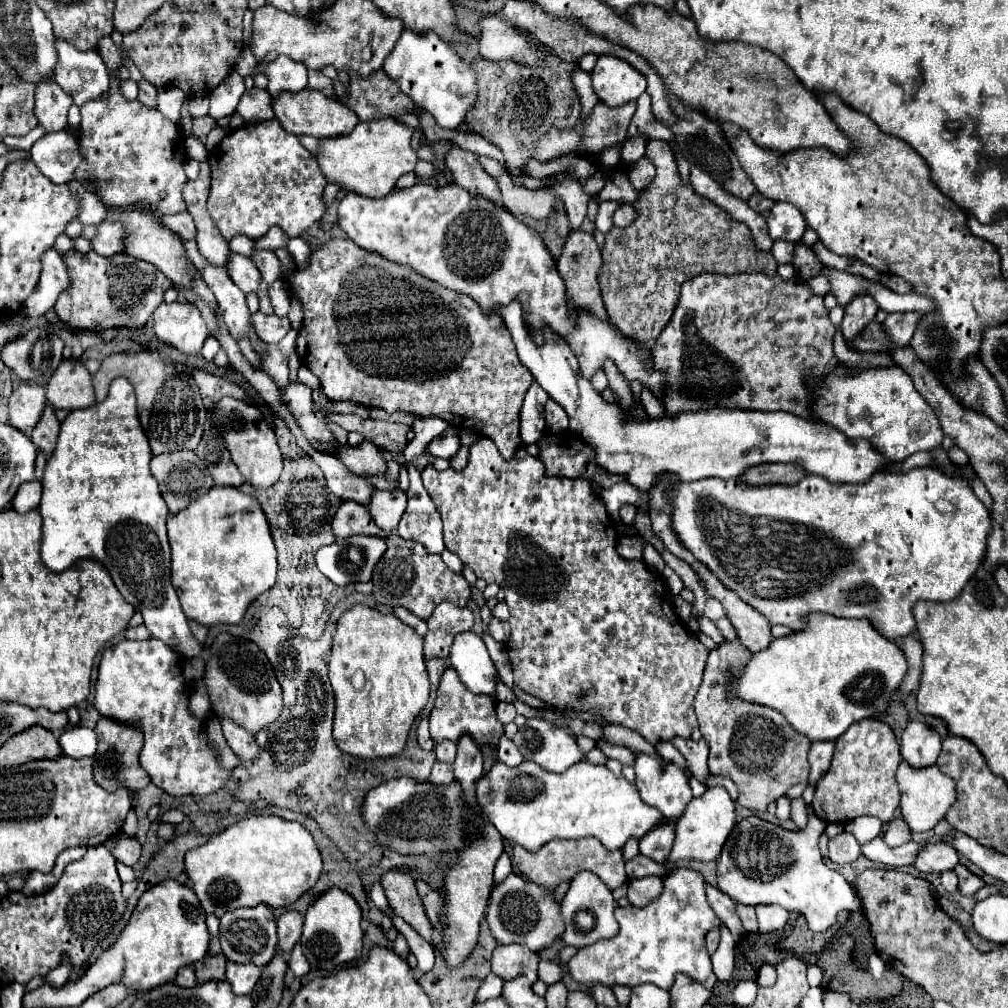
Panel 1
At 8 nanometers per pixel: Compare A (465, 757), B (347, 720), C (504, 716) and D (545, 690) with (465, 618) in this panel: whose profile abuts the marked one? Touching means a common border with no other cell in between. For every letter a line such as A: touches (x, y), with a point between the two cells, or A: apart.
A: apart
B: touches (423, 649)
C: apart
D: apart

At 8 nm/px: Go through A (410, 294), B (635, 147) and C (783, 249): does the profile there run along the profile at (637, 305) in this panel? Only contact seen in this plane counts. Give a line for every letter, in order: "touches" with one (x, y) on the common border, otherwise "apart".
A: apart
B: touches (645, 148)
C: touches (773, 258)

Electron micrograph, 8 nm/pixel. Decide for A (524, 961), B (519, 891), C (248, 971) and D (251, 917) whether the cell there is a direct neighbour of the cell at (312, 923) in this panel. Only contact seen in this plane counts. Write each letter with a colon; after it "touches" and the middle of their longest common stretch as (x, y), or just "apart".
A: apart
B: apart
C: apart
D: apart

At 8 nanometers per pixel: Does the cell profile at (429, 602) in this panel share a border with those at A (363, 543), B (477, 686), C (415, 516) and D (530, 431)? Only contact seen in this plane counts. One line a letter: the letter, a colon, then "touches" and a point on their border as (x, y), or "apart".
A: touches (379, 559)
B: apart
C: touches (418, 543)
D: apart

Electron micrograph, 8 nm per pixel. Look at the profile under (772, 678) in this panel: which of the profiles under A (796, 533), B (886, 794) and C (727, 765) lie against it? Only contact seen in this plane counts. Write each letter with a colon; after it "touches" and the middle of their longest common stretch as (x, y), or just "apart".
A: touches (847, 618)
B: touches (854, 723)
C: touches (764, 705)

